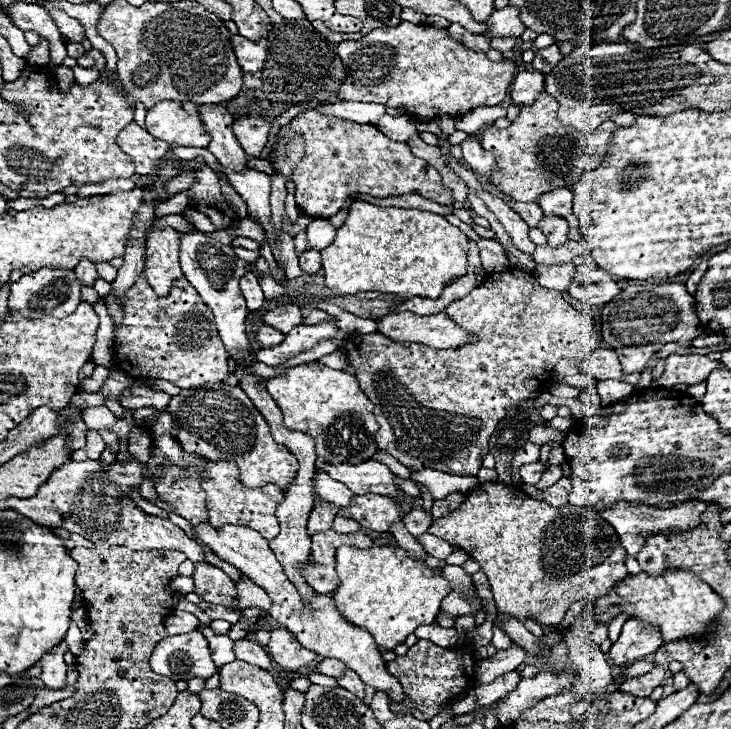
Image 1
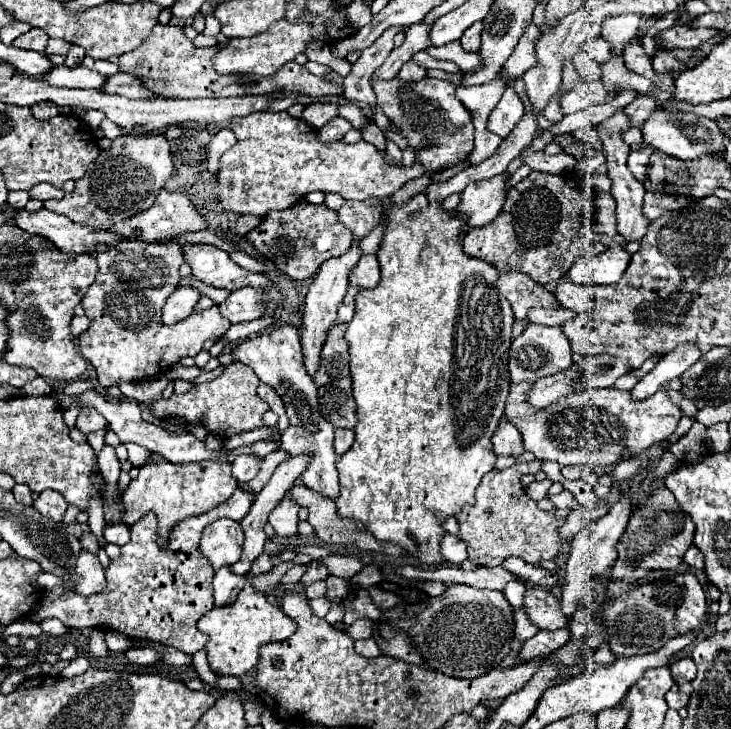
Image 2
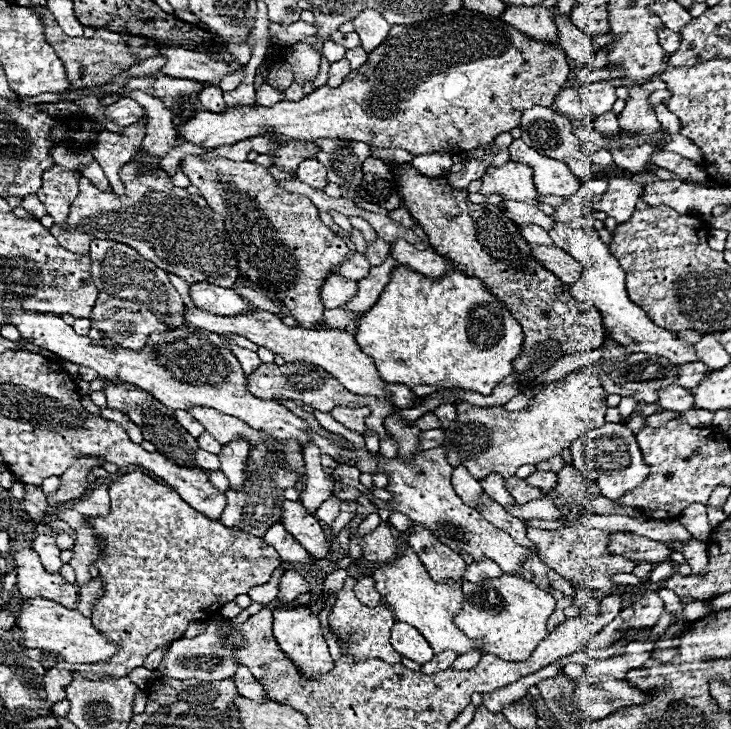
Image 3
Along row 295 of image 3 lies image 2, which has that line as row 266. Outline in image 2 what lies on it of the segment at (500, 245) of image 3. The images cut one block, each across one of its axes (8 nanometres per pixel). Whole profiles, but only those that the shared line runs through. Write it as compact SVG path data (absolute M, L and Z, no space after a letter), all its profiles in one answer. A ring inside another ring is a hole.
M530 172L508 190L500 214L490 224L464 234L462 246L468 256L480 258L500 272L516 270L540 284L552 284L570 270L576 258L604 250L604 244L588 226L592 222L590 210L590 194L570 188L564 176Z

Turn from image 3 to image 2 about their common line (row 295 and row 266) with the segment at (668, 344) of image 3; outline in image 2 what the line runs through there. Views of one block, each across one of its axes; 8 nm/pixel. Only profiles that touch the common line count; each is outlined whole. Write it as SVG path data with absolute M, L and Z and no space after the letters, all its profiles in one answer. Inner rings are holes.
M600 234L598 238L606 244L606 250L594 256L584 256L580 258L568 272L570 280L576 284L616 284L620 276L624 274L630 254L620 248L618 242L614 242L608 234Z

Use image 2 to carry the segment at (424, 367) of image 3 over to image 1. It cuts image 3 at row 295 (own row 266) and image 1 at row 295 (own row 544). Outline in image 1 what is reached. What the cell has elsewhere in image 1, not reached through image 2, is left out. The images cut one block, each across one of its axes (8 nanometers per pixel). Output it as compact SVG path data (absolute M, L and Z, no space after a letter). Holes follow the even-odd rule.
M354 202L348 218L334 242L320 250L324 280L326 286L336 294L358 294L358 292L382 292L382 294L398 294L402 298L432 298L436 300L444 286L452 284L456 278L466 274L468 266L468 236L444 220L444 216L410 210L410 208L382 208L368 202Z

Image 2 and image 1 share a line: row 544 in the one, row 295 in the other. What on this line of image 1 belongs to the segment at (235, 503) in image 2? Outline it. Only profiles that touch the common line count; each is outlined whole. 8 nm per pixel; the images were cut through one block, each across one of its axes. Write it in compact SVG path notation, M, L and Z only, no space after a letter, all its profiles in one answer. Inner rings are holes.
M140 274L126 290L122 312L122 322L114 328L114 366L118 370L136 380L168 380L178 388L226 382L228 352L218 336L212 312L204 306L202 298L192 290L186 278L178 278L168 296L158 296Z

